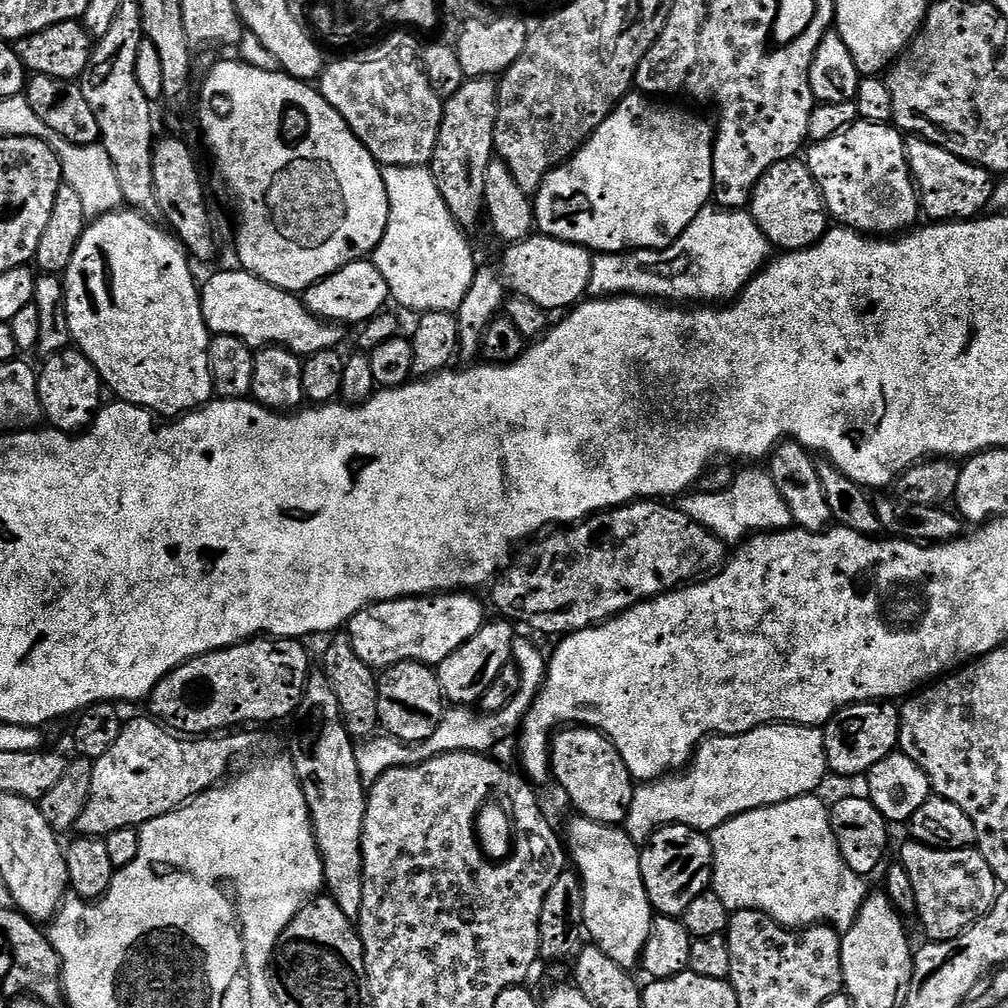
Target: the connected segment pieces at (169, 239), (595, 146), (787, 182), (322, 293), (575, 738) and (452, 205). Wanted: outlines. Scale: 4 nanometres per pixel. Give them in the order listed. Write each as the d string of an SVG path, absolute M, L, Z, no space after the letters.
M121 210L105 216L97 216L89 223L78 242L78 250L74 250L74 258L70 258L67 272L63 273L62 276L66 290L66 314L70 322L72 344L83 356L90 358L90 362L98 370L100 379L104 381L107 391L116 395L113 397L119 398L126 404L137 404L140 408L147 408L149 412L159 414L164 418L179 418L189 412L203 408L213 399L212 371L208 361L210 333L202 318L200 288L198 287L198 280L196 284L195 278L192 277L191 266L193 267L193 265L190 263L190 257L175 235L171 231L165 230L159 223L156 225L156 223L155 219L131 210Z
M633 90L616 105L603 122L592 131L592 136L577 152L572 153L572 159L553 172L548 172L542 186L534 194L534 207L536 209L536 228L550 238L558 238L562 242L580 244L593 253L601 252L627 252L638 248L665 248L677 240L694 222L700 211L709 207L713 199L712 194L712 145L716 143L714 124L703 120L700 116L691 116L688 112L679 112L676 108L663 108L663 103Z
M800 158L778 162L770 166L766 174L762 174L752 190L750 214L768 239L769 245L784 252L797 252L818 243L830 227L828 208L824 205L822 194L807 163Z
M365 258L342 266L334 274L305 288L302 299L304 305L318 318L330 320L341 326L363 326L389 307L390 293L386 286L386 278L382 278L371 259Z
M583 726L561 727L550 745L550 772L583 819L620 826L630 814L637 785L622 754L603 732Z
M492 78L465 79L458 94L444 100L444 117L438 134L438 146L432 155L431 169L438 182L438 190L446 202L456 223L465 230L471 230L485 215L484 179L486 166L494 159L494 130L496 129L496 106L498 103L498 84Z

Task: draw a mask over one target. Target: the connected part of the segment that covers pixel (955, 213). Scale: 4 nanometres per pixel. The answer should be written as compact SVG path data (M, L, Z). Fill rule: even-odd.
M908 136L905 139L904 153L912 179L920 193L923 215L928 216L929 221L971 220L979 217L988 208L992 197L993 173L950 154L950 150L932 144L929 140L921 140L919 136Z

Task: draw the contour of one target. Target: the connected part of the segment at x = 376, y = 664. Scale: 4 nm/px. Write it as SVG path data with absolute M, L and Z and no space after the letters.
M468 590L454 592L437 592L430 596L403 596L397 600L387 600L366 606L354 618L350 618L346 625L346 635L354 654L366 662L373 670L383 670L394 666L398 662L413 660L419 664L435 666L441 664L454 650L458 650L486 623L484 608L475 600L473 593Z

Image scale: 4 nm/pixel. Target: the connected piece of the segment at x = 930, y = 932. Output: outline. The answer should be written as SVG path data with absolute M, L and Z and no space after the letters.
M909 839L908 844L900 848L898 863L910 874L910 883L914 885L915 915L920 916L920 924L929 941L941 944L947 940L958 938L971 924L977 924L988 911L996 905L998 881L996 875L986 866L986 858L970 848L931 848L920 844L917 840Z

